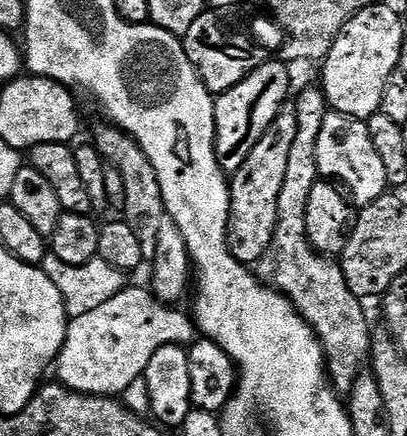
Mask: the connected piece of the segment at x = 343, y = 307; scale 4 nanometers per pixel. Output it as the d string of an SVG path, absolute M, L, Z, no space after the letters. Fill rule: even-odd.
M317 86L314 87L308 88L299 97L298 103L293 104L298 132L296 141L292 141L292 153L288 153L284 183L280 185L274 233L265 253L256 264L256 274L258 282L274 288L279 295L286 296L302 320L314 331L325 356L329 382L335 392L346 393L363 370L362 362L365 364L371 354L372 330L366 324L363 300L354 295L352 289L348 289L341 266L333 258L318 254L306 236L308 193L312 193L314 184L320 179L315 159L316 137L328 114L323 92Z

